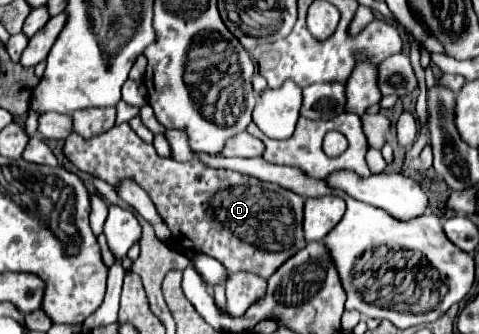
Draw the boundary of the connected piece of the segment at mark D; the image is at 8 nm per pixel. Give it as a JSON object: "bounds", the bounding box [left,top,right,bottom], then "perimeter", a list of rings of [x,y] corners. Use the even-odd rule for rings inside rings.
{"bounds":[65,124,305,278],"perimeter":[[[129,124],[113,126],[111,130],[93,136],[93,138],[81,138],[79,134],[71,134],[65,140],[65,156],[83,172],[97,176],[109,184],[117,184],[121,178],[131,178],[137,182],[153,200],[159,216],[171,230],[171,238],[181,248],[201,250],[209,254],[211,258],[217,258],[225,264],[229,272],[253,272],[261,278],[267,278],[267,274],[273,274],[285,258],[293,256],[301,246],[305,246],[303,238],[303,198],[295,194],[293,190],[287,190],[279,184],[263,182],[233,170],[215,170],[207,168],[205,164],[191,160],[187,164],[179,164],[173,158],[161,158],[155,154],[153,144],[143,142]]]}

